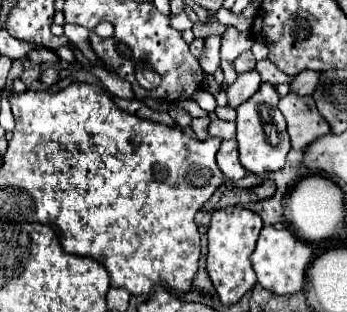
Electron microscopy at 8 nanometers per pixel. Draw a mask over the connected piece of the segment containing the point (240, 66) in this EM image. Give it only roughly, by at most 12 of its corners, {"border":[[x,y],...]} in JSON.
{"border":[[251,50],[235,58],[237,74],[255,68],[255,58]]}

